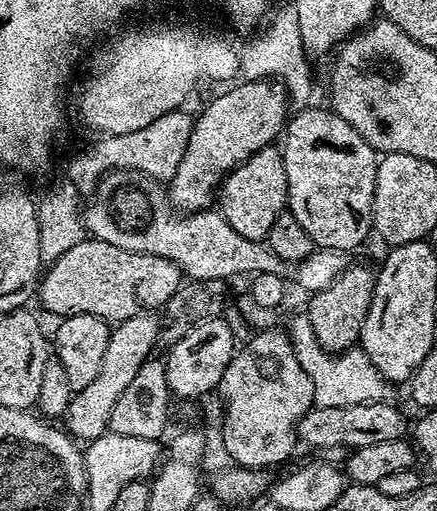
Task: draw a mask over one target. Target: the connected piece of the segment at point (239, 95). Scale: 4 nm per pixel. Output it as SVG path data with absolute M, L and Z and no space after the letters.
M251 79L238 82L238 87L217 95L205 107L205 112L198 114L193 121L190 140L187 141L186 152L183 153L179 167L173 178L167 183L169 202L178 212L204 211L214 202L219 188L225 181L226 175L253 156L256 151L262 151L274 142L273 138L282 134L287 123L287 92L282 83L267 79Z

